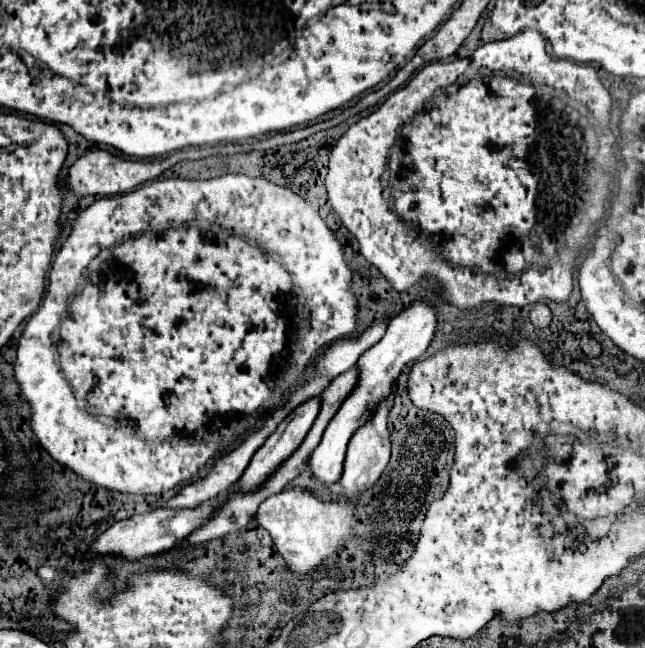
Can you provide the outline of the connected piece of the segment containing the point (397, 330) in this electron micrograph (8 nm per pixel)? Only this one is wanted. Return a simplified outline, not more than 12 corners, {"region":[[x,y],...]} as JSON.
{"region":[[415,301],[359,357],[357,385],[327,425],[309,467],[327,485],[349,439],[425,355],[435,311]]}

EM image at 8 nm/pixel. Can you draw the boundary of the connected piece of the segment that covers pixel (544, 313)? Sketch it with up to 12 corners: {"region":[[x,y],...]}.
{"region":[[545,303],[531,307],[529,319],[535,327],[549,325],[549,307]]}

